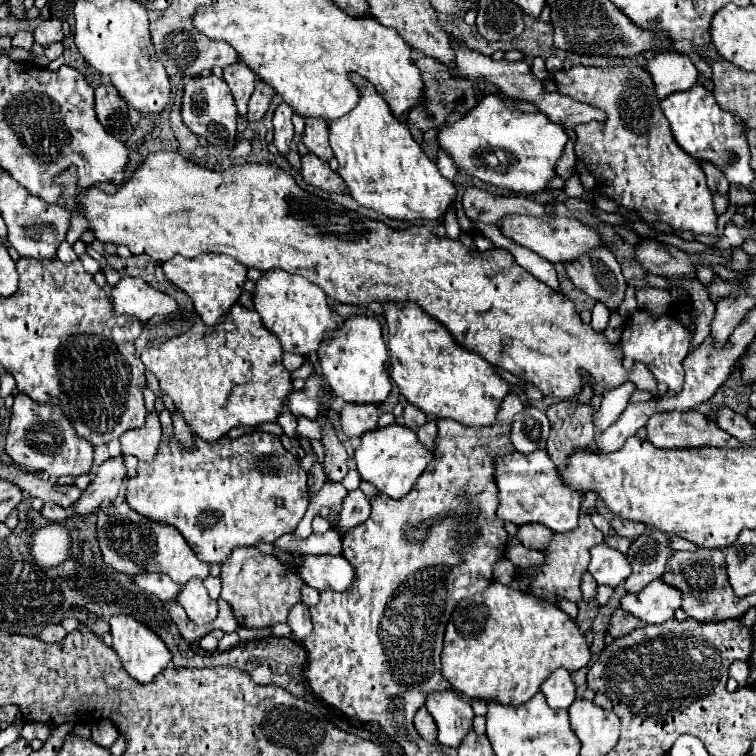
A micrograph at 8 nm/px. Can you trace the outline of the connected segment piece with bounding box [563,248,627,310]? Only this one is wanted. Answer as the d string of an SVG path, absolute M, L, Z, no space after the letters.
M599 248L599 252L589 252L587 256L579 256L577 264L563 264L567 278L573 282L575 288L579 288L581 292L585 292L587 296L603 302L609 310L619 308L623 294L625 294L625 278L621 274L621 266L615 260L615 256L609 252L609 248Z

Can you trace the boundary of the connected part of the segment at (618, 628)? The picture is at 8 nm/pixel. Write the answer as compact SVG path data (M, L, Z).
M617 608L611 616L611 626L609 626L609 634L613 638L617 636L623 636L623 634L629 634L631 630L639 628L643 622L641 620L635 620L635 616L631 616L629 612L623 612L623 608Z

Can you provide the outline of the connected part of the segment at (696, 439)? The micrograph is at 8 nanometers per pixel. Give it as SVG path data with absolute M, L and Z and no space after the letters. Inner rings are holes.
M691 410L685 414L679 412L661 412L653 414L647 422L647 438L659 448L685 448L685 446L717 446L717 448L739 448L741 442L733 436L727 436L715 420L709 416Z

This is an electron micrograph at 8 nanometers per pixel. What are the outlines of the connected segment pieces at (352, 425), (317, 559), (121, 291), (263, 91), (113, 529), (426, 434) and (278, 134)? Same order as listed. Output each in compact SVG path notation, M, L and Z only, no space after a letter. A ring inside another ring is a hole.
M343 404L341 428L347 436L361 436L363 432L375 430L379 418L379 406L375 404Z
M303 556L299 574L319 592L347 592L355 584L355 570L343 556Z
M121 278L119 284L111 288L111 300L117 316L129 314L141 322L147 322L155 314L171 314L177 310L177 302L171 296L151 288L139 278Z
M257 82L255 86L255 92L249 100L249 110L247 110L247 122L253 124L257 120L261 120L269 108L269 102L271 102L271 96L273 96L273 88L263 84L263 82Z
M127 502L111 504L97 512L97 542L103 556L103 562L117 572L125 574L141 574L141 572L163 572L171 576L173 582L185 584L191 578L207 578L209 564L203 564L195 552L191 552L189 544L183 540L177 528L167 524L151 522L139 516L135 510L129 508Z
M429 418L427 424L423 424L423 426L417 430L417 436L419 436L419 440L425 444L425 448L433 448L433 440L435 440L435 436L437 436L435 418Z
M281 102L273 114L273 142L279 148L279 152L285 156L289 152L289 144L293 140L293 124L291 124L293 108L285 102Z

